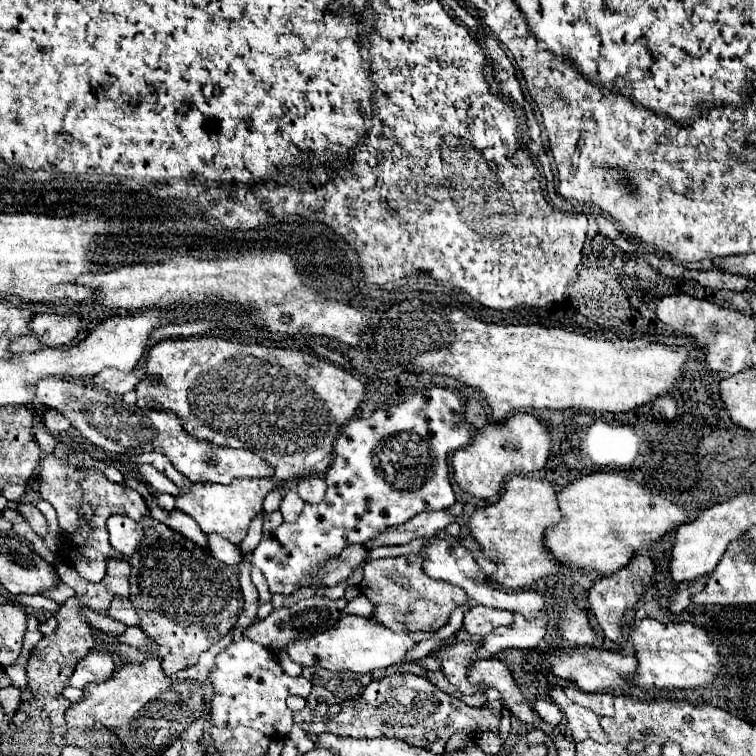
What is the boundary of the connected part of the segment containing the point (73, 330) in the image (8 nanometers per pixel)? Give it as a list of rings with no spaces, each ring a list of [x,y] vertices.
[[[34,314],[28,328],[42,346],[58,348],[68,346],[78,336],[80,318],[60,314]]]

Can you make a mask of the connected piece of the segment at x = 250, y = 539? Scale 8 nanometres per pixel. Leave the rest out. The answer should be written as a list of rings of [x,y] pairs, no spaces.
[[[256,518],[256,520],[258,520],[258,522],[252,522],[252,524],[250,524],[248,536],[246,536],[244,542],[238,546],[240,552],[244,552],[244,556],[250,554],[250,552],[256,548],[256,544],[260,542],[260,536],[262,536],[262,520],[260,520],[260,518]]]

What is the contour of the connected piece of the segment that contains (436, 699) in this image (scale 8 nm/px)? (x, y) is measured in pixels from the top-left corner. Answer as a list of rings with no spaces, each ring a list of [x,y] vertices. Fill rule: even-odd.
[[[392,674],[392,676],[388,676],[388,678],[382,678],[382,680],[376,680],[376,682],[370,682],[368,684],[368,688],[364,690],[364,694],[358,698],[358,700],[342,700],[342,702],[338,702],[340,706],[342,706],[342,710],[338,712],[338,714],[332,714],[330,716],[330,720],[324,720],[324,716],[326,716],[326,712],[328,712],[328,706],[332,704],[332,702],[328,702],[328,704],[324,704],[324,706],[320,706],[318,702],[316,702],[316,696],[318,694],[322,694],[322,696],[326,696],[326,690],[324,688],[320,688],[320,686],[314,686],[312,688],[312,692],[310,692],[310,696],[308,696],[308,706],[304,708],[304,710],[300,710],[300,712],[296,712],[294,714],[294,722],[304,730],[304,732],[312,732],[312,734],[322,734],[322,732],[330,732],[330,734],[334,734],[334,736],[350,736],[350,738],[380,738],[380,736],[384,736],[384,738],[396,738],[396,740],[404,740],[404,742],[408,742],[408,744],[412,744],[412,746],[428,746],[430,748],[430,752],[436,752],[436,754],[442,754],[444,752],[444,748],[446,748],[446,742],[450,740],[450,736],[454,734],[454,732],[464,732],[464,734],[470,734],[470,736],[478,736],[478,734],[484,734],[484,732],[496,732],[498,730],[498,724],[500,724],[500,718],[502,718],[502,708],[500,708],[500,702],[494,702],[494,710],[490,710],[490,708],[472,708],[472,706],[468,706],[468,704],[464,704],[462,700],[458,700],[458,698],[454,698],[454,696],[450,696],[450,694],[444,694],[444,692],[440,692],[430,680],[426,680],[426,678],[422,678],[422,676],[414,676],[414,674]],[[428,730],[436,730],[438,732],[438,740],[436,742],[428,742],[426,740],[426,732]]]

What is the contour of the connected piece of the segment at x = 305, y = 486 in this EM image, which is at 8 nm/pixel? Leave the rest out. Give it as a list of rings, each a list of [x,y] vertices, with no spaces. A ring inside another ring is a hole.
[[[302,478],[298,482],[298,494],[308,504],[318,504],[320,500],[324,500],[324,492],[326,482],[322,478]]]

